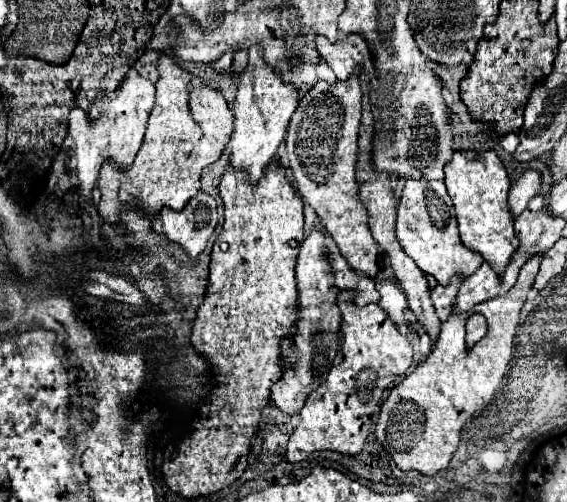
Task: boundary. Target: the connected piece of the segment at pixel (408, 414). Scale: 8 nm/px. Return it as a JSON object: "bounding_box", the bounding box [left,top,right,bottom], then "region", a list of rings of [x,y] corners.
{"bounding_box":[375,255,541,477],"region":[[[541,255],[531,257],[523,265],[511,291],[507,291],[503,297],[483,301],[479,309],[473,309],[489,323],[487,335],[473,349],[465,351],[465,317],[469,317],[473,311],[467,315],[451,315],[443,323],[439,341],[425,363],[421,363],[411,375],[393,387],[391,395],[381,405],[375,435],[377,441],[391,453],[401,471],[417,471],[433,477],[447,469],[461,441],[461,417],[473,417],[479,413],[479,407],[487,407],[493,401],[513,357],[513,339],[519,327],[519,313],[529,289],[533,287],[539,263]]]}

